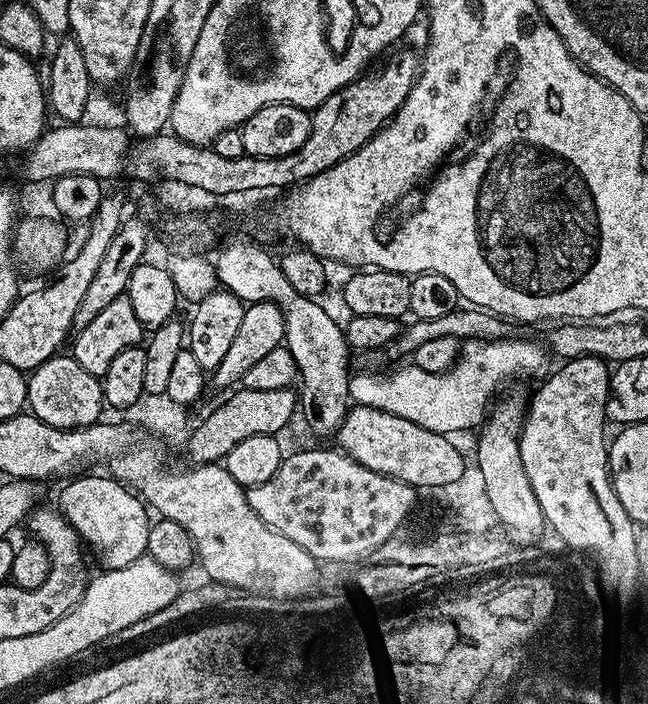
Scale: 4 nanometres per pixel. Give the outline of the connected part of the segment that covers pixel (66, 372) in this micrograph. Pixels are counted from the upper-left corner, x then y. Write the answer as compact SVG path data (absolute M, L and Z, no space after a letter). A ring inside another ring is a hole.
M57 354L28 376L27 407L31 415L55 428L85 428L97 423L100 411L105 411L104 389L101 381L86 374L71 354Z

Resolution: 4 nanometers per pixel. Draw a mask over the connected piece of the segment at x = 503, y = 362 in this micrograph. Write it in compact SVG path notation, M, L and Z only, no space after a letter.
M472 338L460 349L456 363L447 372L427 372L415 366L400 368L385 380L376 376L353 375L348 395L356 404L381 408L398 414L426 430L446 433L450 430L479 429L500 387L515 376L536 376L544 368L545 349L532 340L513 338Z

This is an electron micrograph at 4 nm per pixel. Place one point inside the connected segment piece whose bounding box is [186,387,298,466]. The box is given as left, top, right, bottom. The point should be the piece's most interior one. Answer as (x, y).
(250, 412)

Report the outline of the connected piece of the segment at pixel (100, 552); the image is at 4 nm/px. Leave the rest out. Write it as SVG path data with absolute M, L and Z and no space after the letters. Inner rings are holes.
M90 472L69 479L60 492L57 507L65 520L81 536L81 541L96 556L101 569L121 569L145 555L152 525L147 505L127 485L111 475L100 476Z

